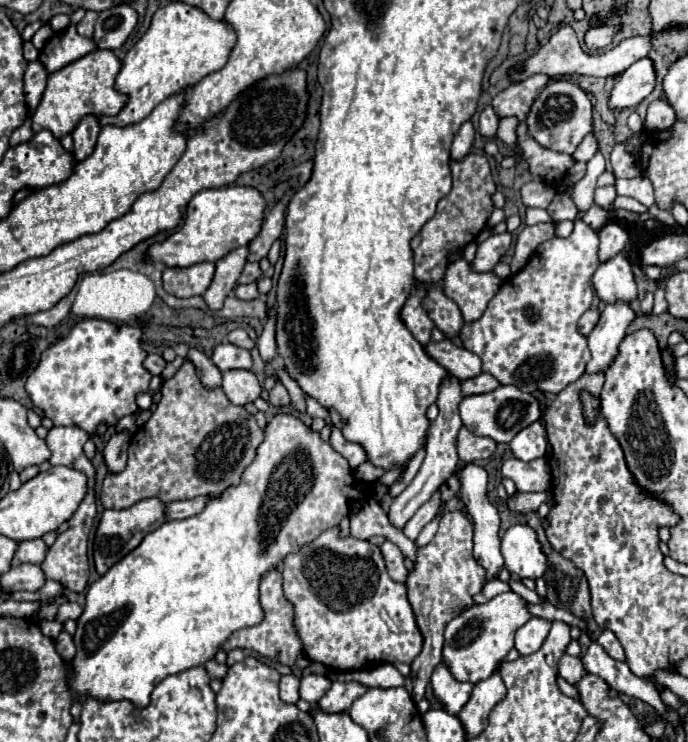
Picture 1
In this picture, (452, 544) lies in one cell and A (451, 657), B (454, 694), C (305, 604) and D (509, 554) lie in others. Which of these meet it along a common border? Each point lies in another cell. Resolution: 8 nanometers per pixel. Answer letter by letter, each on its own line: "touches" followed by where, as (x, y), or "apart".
A: touches (445, 628)
B: touches (434, 671)
C: touches (415, 623)
D: apart

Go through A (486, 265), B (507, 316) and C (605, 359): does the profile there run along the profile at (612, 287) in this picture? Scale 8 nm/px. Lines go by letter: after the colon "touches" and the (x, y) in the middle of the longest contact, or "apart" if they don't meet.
A: apart
B: touches (592, 277)
C: touches (619, 302)

